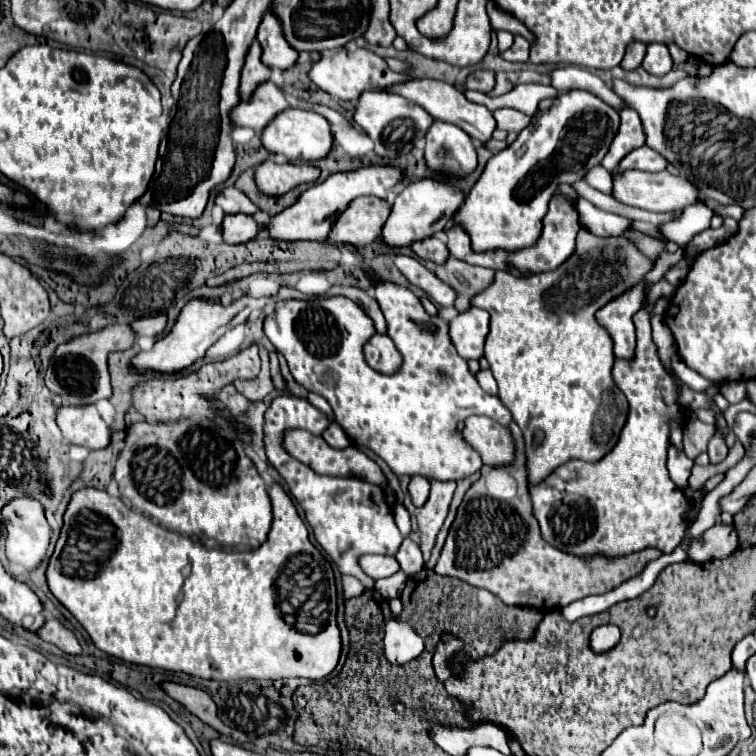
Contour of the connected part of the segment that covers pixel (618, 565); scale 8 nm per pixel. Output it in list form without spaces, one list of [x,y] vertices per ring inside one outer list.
[[[518,433],[518,443],[522,445],[522,465],[518,467],[516,477],[518,483],[516,497],[508,501],[490,497],[484,485],[486,469],[482,469],[482,477],[466,491],[458,507],[456,519],[450,527],[446,545],[436,565],[438,575],[458,577],[474,587],[488,589],[506,605],[556,609],[588,595],[602,595],[606,591],[612,591],[624,581],[640,575],[650,561],[662,555],[662,551],[658,549],[644,549],[618,559],[606,557],[582,559],[562,553],[548,545],[546,541],[542,541],[538,521],[532,515],[532,501],[526,483],[522,433]]]

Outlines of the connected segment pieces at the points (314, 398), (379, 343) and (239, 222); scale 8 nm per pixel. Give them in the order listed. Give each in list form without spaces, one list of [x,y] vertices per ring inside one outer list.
[[[308,393],[308,401],[310,401],[314,407],[318,407],[322,413],[326,413],[328,417],[332,417],[332,407],[328,405],[328,401],[326,401],[324,397],[320,397],[320,395],[316,395],[316,393]]]
[[[376,333],[364,347],[364,355],[368,365],[380,373],[396,373],[396,369],[402,365],[402,355],[388,335]]]
[[[242,213],[226,215],[220,225],[220,235],[222,235],[224,243],[228,243],[228,245],[244,243],[260,233],[264,233],[264,225],[256,223],[252,217],[242,215]]]

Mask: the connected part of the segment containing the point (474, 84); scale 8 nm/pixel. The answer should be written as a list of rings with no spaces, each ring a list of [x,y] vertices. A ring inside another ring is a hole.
[[[474,71],[468,75],[468,81],[466,81],[466,89],[474,89],[474,91],[482,91],[482,93],[490,93],[496,85],[496,79],[494,79],[494,73],[492,71]]]

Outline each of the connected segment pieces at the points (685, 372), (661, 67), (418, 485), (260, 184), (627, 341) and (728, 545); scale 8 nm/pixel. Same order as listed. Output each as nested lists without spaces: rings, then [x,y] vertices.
[[[674,354],[671,361],[671,367],[678,378],[697,392],[704,392],[714,384],[689,367],[680,359],[678,354]]]
[[[650,43],[646,49],[646,57],[642,61],[642,67],[652,75],[666,75],[672,69],[672,59],[668,53],[668,47],[662,43]]]
[[[414,475],[407,490],[410,491],[412,503],[414,503],[416,507],[420,507],[420,505],[426,503],[426,497],[428,497],[428,493],[430,493],[430,483],[428,483],[428,479],[422,477],[422,475]]]
[[[264,161],[254,169],[256,187],[266,195],[282,195],[302,183],[314,183],[320,177],[320,169],[314,165],[292,165]]]
[[[640,281],[634,285],[634,289],[628,289],[622,297],[616,297],[614,301],[606,303],[606,307],[598,309],[596,321],[606,329],[614,343],[614,355],[630,359],[634,355],[636,335],[634,335],[634,323],[632,315],[642,307],[642,301],[646,297],[646,283]]]
[[[718,521],[714,527],[706,529],[700,537],[694,537],[688,545],[688,561],[706,563],[722,557],[730,557],[738,549],[738,533],[734,525]]]

